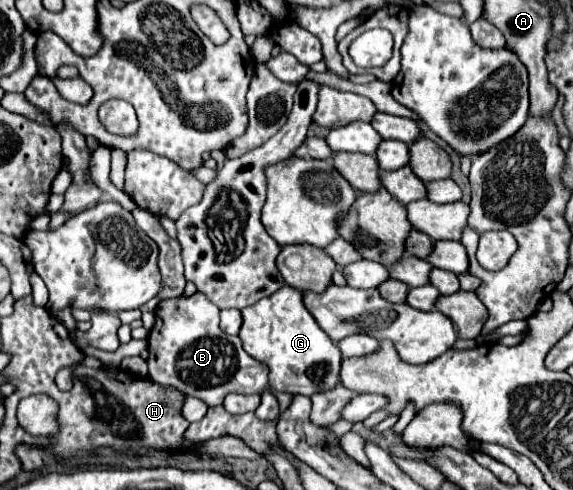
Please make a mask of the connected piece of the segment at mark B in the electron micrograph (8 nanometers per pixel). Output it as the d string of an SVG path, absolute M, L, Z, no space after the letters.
M195 291L191 297L179 295L173 299L165 299L159 303L155 311L155 325L149 333L149 377L163 385L173 385L185 395L193 395L201 401L205 401L209 407L221 405L227 393L263 393L267 389L267 373L269 367L255 361L251 355L245 353L241 339L231 337L219 329L219 307L211 303L203 293Z

